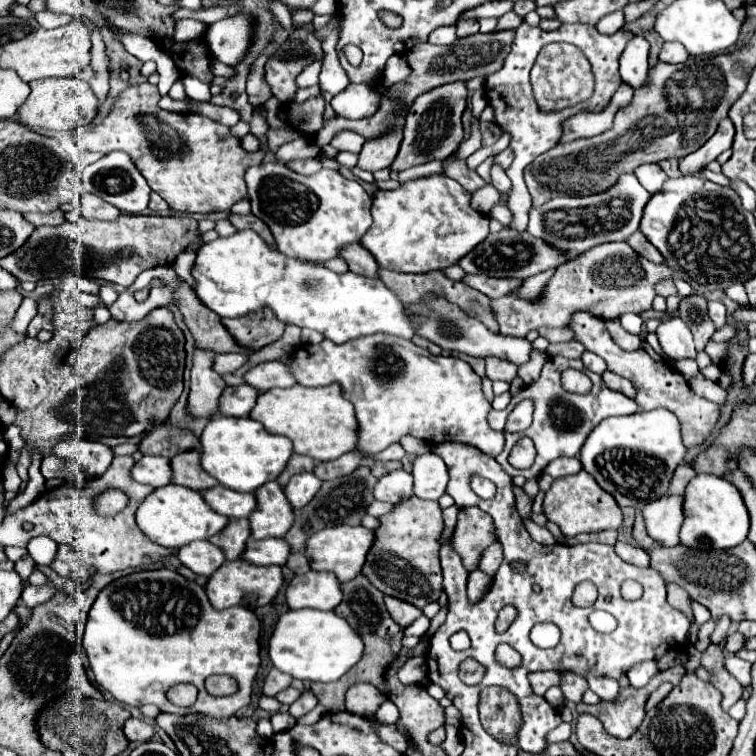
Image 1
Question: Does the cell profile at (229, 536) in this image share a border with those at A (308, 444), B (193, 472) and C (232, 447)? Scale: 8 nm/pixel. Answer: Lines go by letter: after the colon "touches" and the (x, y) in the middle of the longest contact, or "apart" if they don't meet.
A: apart
B: apart
C: apart

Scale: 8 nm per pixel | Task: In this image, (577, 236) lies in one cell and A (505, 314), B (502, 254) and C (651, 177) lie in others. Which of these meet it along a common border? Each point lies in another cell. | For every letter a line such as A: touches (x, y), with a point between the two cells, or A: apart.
A: touches (596, 246)
B: touches (546, 243)
C: touches (642, 184)

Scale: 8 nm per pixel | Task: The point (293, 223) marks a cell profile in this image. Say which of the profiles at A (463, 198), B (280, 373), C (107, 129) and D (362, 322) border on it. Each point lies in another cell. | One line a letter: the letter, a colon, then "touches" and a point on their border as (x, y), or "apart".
A: touches (371, 219)
B: apart
C: touches (244, 176)
D: touches (294, 256)

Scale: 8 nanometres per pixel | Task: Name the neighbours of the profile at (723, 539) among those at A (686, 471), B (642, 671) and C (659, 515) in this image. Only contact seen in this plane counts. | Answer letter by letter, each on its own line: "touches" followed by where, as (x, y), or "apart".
A: touches (688, 483)
B: apart
C: touches (683, 518)

